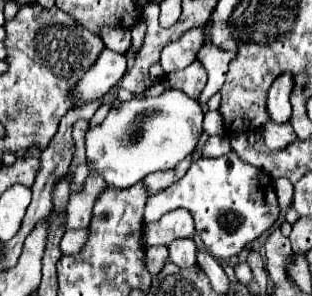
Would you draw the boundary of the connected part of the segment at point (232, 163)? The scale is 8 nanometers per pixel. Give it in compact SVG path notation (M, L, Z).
M234 151L216 159L200 157L180 181L150 196L144 211L144 223L156 222L164 213L178 207L188 209L190 203L196 235L202 237L200 241L216 259L230 259L238 255L246 243L268 231L280 213L270 175L264 175L264 171L244 163Z

